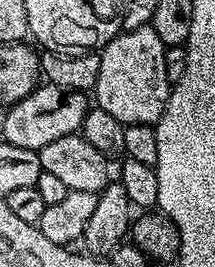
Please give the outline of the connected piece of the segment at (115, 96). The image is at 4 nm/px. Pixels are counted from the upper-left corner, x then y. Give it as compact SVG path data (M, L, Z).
M151 25L121 30L105 47L99 48L98 81L94 88L95 106L106 109L110 117L118 117L122 124L154 125L162 117L168 104L172 84L166 77L166 53L162 37Z

